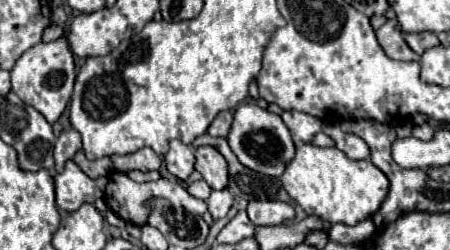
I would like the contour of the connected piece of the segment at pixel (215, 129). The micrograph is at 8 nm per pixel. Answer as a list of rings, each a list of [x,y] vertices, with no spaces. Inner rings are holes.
[[[221,111],[221,113],[213,119],[213,123],[209,125],[207,133],[213,135],[213,137],[227,137],[229,127],[231,127],[231,121],[233,121],[231,111]]]

